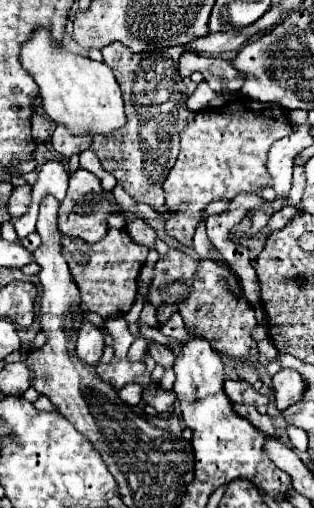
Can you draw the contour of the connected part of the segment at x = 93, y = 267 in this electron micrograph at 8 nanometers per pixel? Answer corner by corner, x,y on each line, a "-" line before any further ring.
110,227
106,237
98,243
84,243
82,239
60,235
62,237
62,255
68,261
72,279
76,281
80,289
80,307
84,311
92,311
100,315
102,319
110,317
122,317
130,311
136,291
138,291
138,273
148,257
148,247
134,243
126,229
114,229

